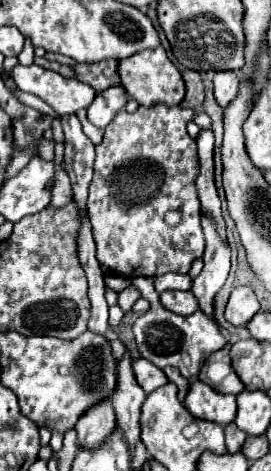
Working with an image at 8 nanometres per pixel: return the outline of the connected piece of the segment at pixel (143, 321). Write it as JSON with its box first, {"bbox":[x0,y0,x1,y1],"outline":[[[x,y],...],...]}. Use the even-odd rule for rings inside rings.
{"bbox":[134,306,226,378],"outline":[[[164,306],[150,308],[144,316],[140,316],[134,324],[134,336],[138,344],[138,352],[142,358],[150,360],[158,368],[178,366],[184,378],[196,378],[206,358],[218,352],[226,340],[218,328],[218,324],[206,316],[202,310],[194,312],[192,316],[178,316]]]}

